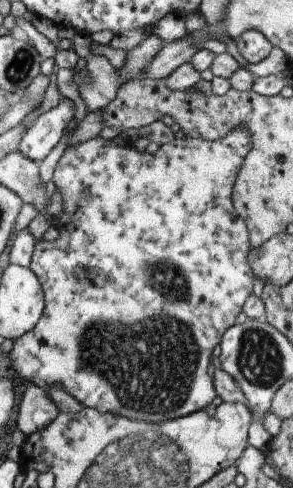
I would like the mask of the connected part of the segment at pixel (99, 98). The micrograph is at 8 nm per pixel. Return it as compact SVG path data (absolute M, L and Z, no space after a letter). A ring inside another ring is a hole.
M89 55L85 61L87 63L83 71L89 73L91 81L83 87L77 87L77 91L83 97L89 113L99 113L117 97L117 91L121 87L119 71L111 67L107 57Z

